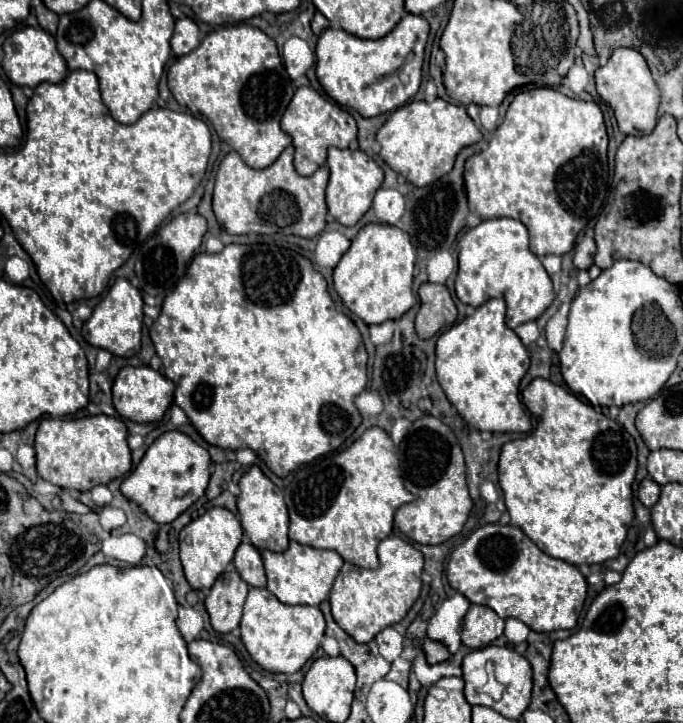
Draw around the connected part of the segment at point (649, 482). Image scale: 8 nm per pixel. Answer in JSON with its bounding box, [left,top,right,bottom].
[637,477,661,507]

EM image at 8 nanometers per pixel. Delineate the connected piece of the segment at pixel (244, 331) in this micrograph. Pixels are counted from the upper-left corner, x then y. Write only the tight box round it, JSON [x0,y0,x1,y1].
[151,245,367,477]

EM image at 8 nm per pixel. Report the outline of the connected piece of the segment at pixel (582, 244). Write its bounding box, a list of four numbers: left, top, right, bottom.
[573,237,595,269]

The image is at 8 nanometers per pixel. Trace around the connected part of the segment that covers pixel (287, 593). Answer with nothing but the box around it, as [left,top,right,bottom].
[261,541,343,605]

